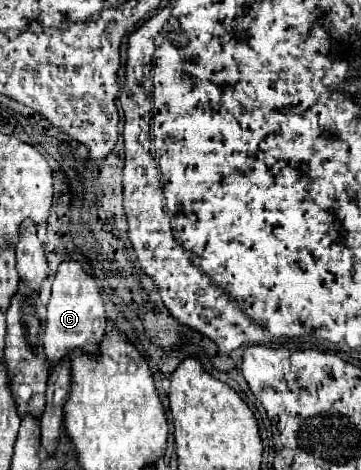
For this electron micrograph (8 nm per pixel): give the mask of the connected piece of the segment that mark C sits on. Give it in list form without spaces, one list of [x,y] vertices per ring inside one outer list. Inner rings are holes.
[[[63,260],[63,264],[57,268],[51,300],[47,304],[47,324],[43,334],[43,348],[49,358],[49,362],[61,360],[65,354],[69,354],[75,348],[81,348],[83,352],[95,354],[99,340],[105,334],[105,300],[103,292],[97,286],[97,280],[87,274],[77,260]]]

